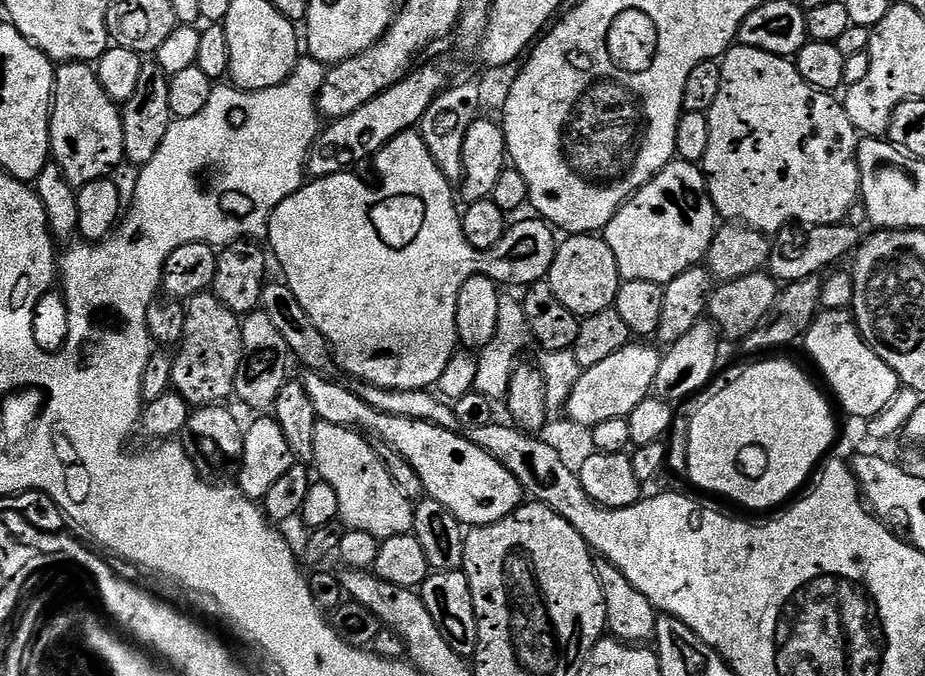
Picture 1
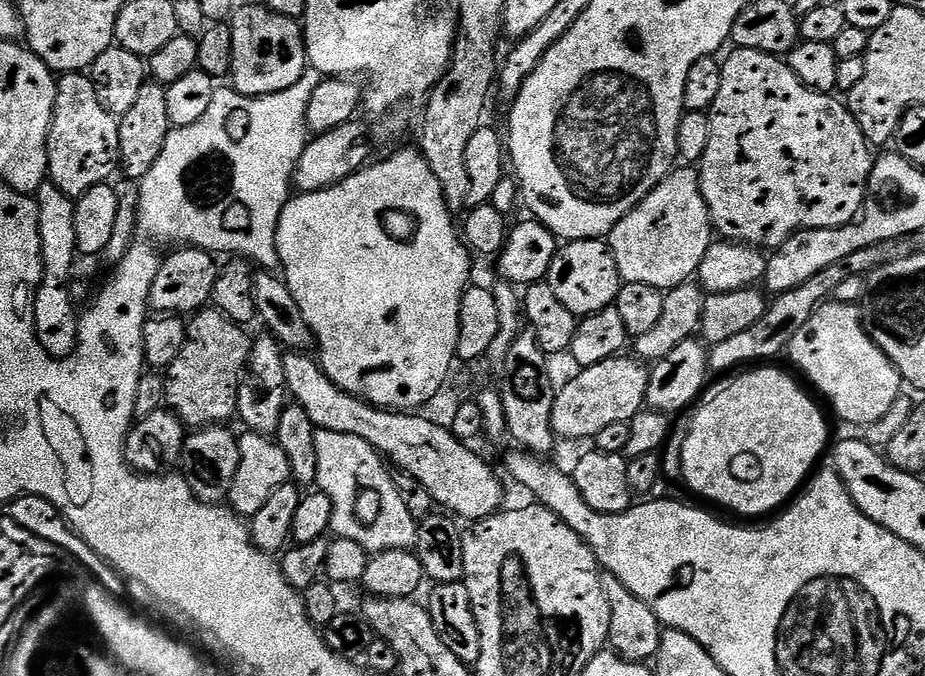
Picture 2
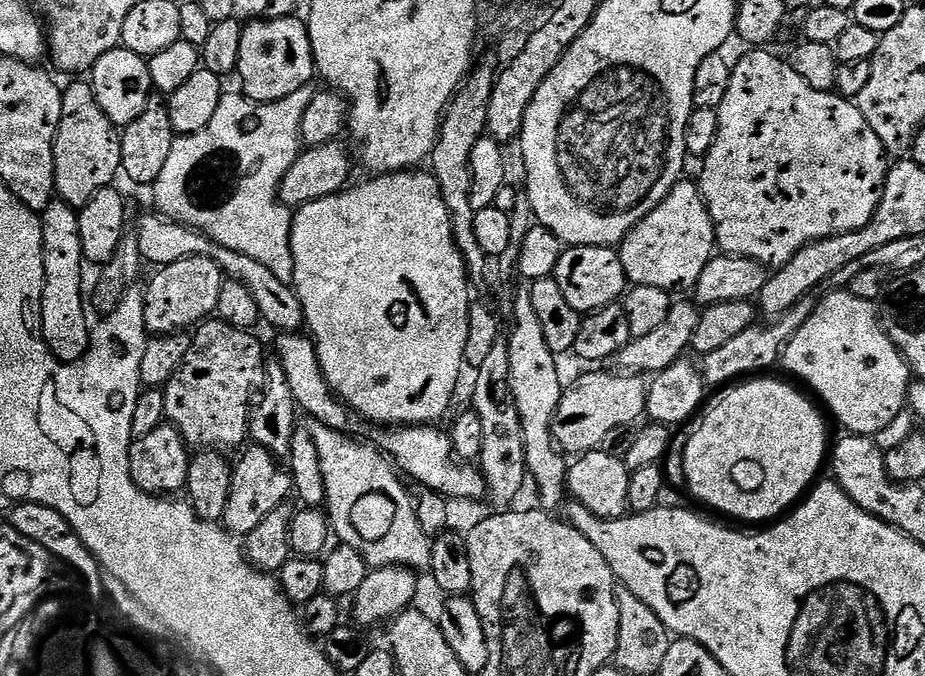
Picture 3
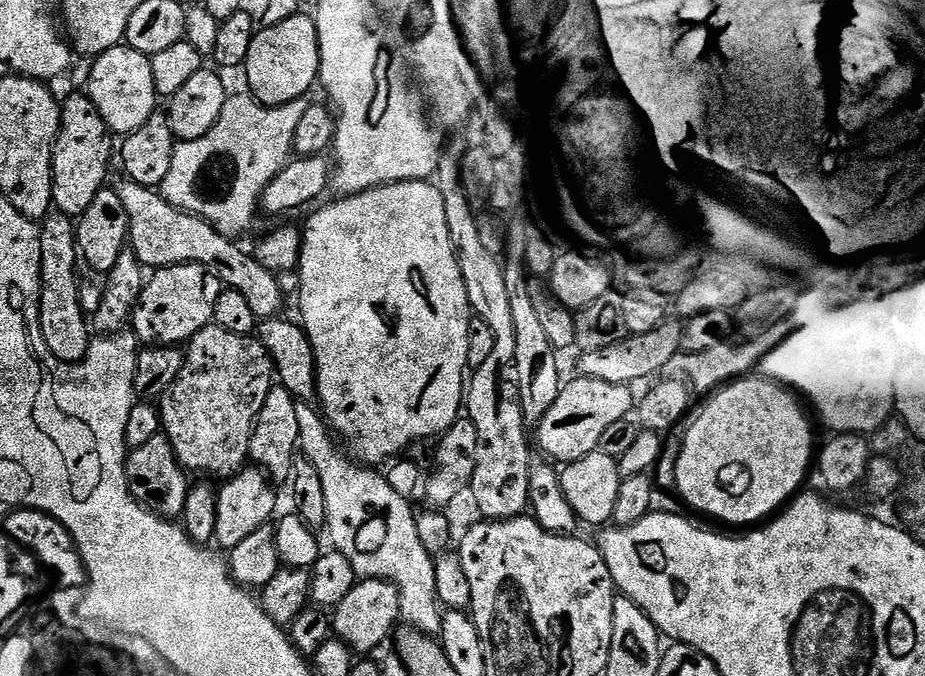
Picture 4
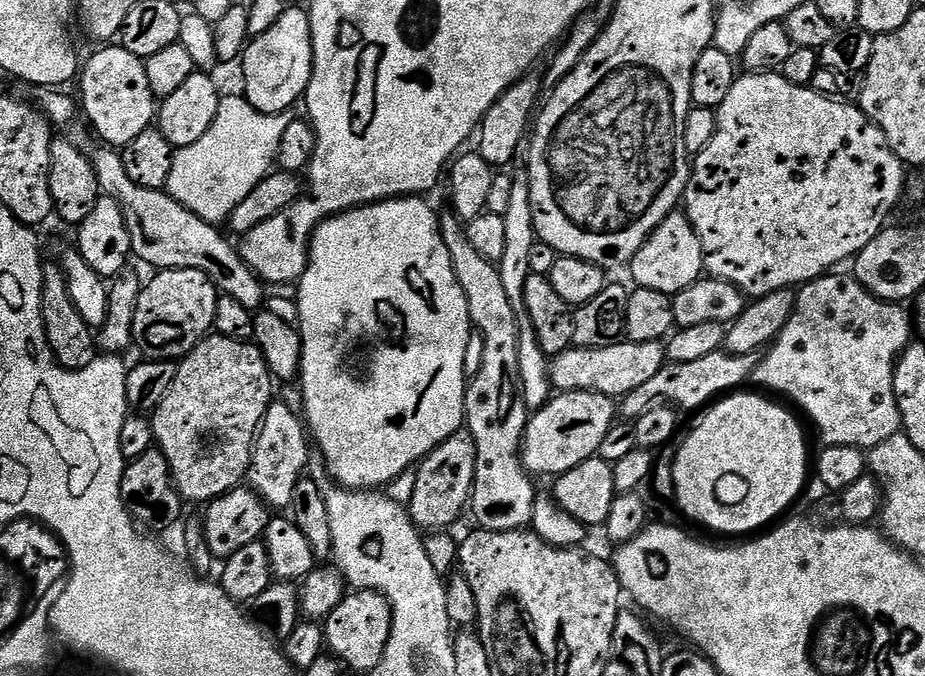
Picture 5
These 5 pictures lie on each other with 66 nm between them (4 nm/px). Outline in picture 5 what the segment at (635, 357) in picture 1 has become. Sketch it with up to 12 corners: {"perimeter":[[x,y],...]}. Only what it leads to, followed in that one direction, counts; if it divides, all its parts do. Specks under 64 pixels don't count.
{"perimeter":[[560,392],[531,413],[525,468],[555,478],[599,453],[613,397]]}

